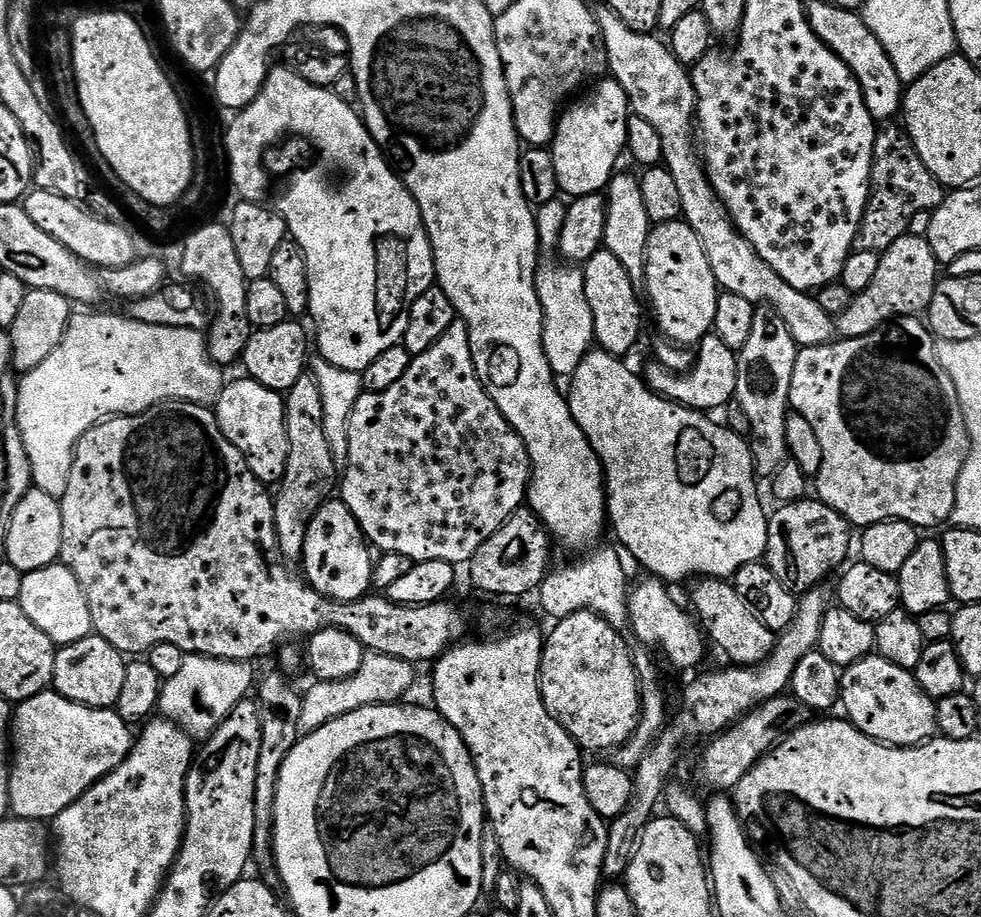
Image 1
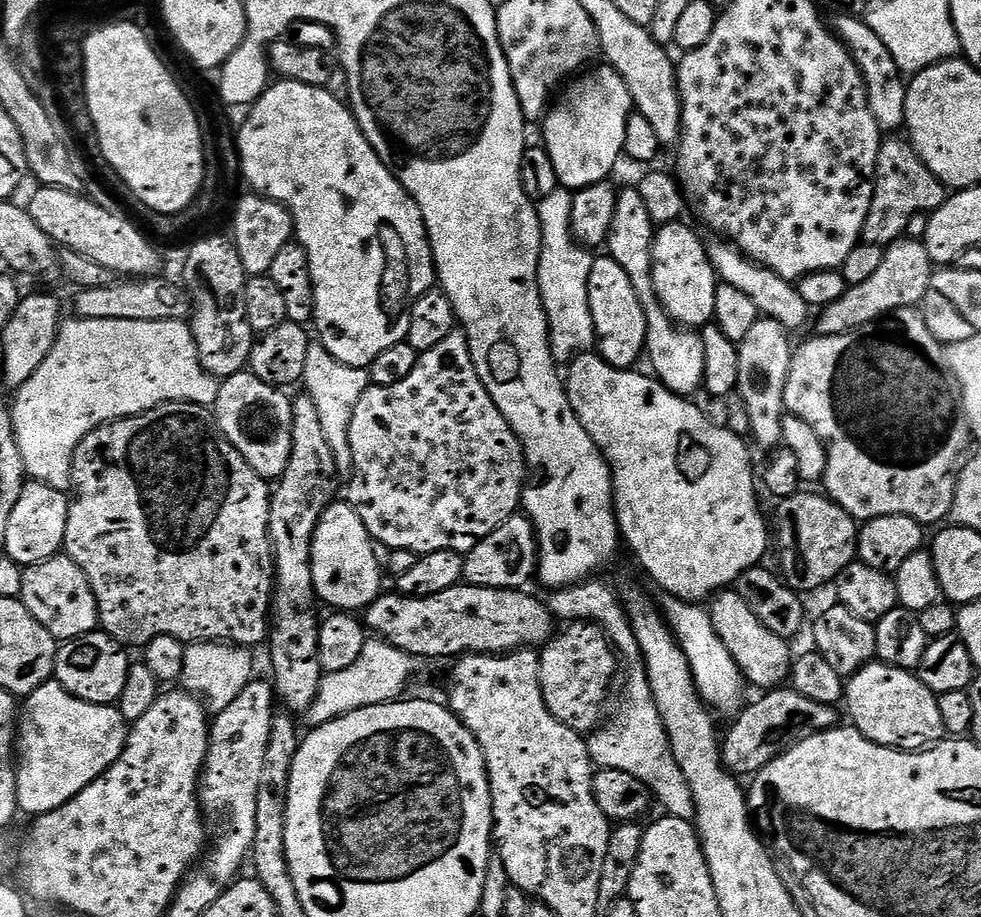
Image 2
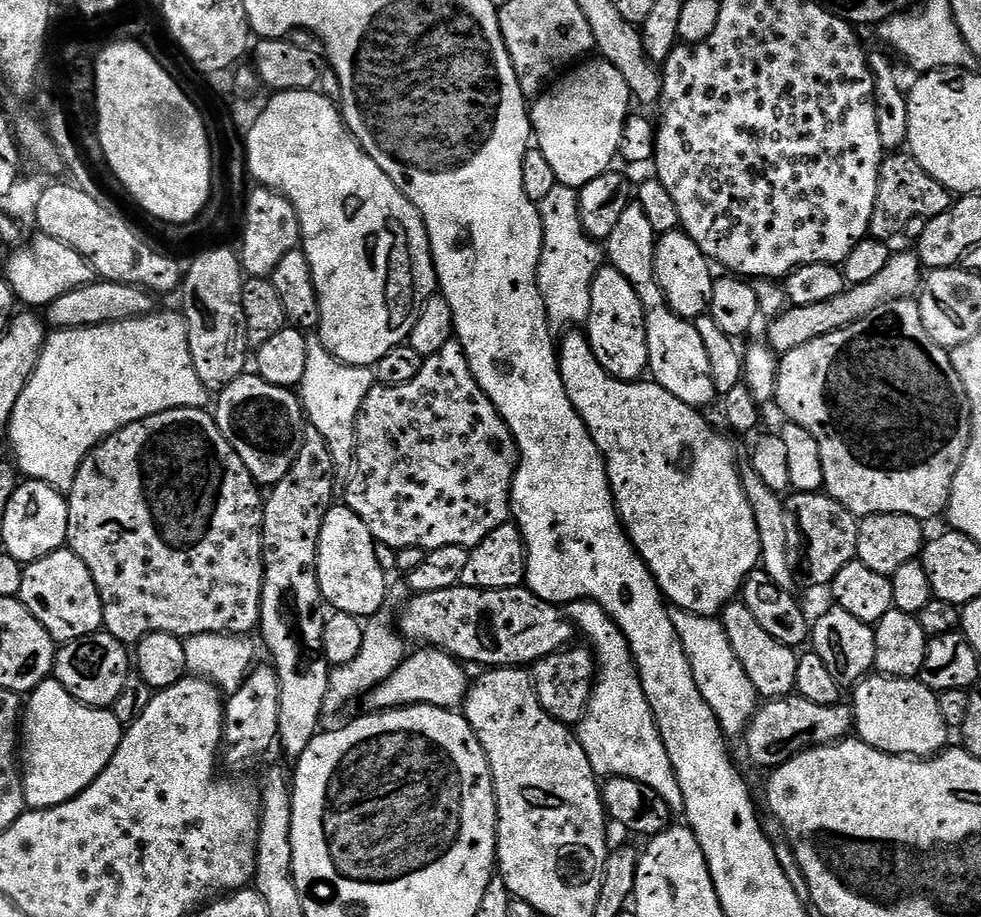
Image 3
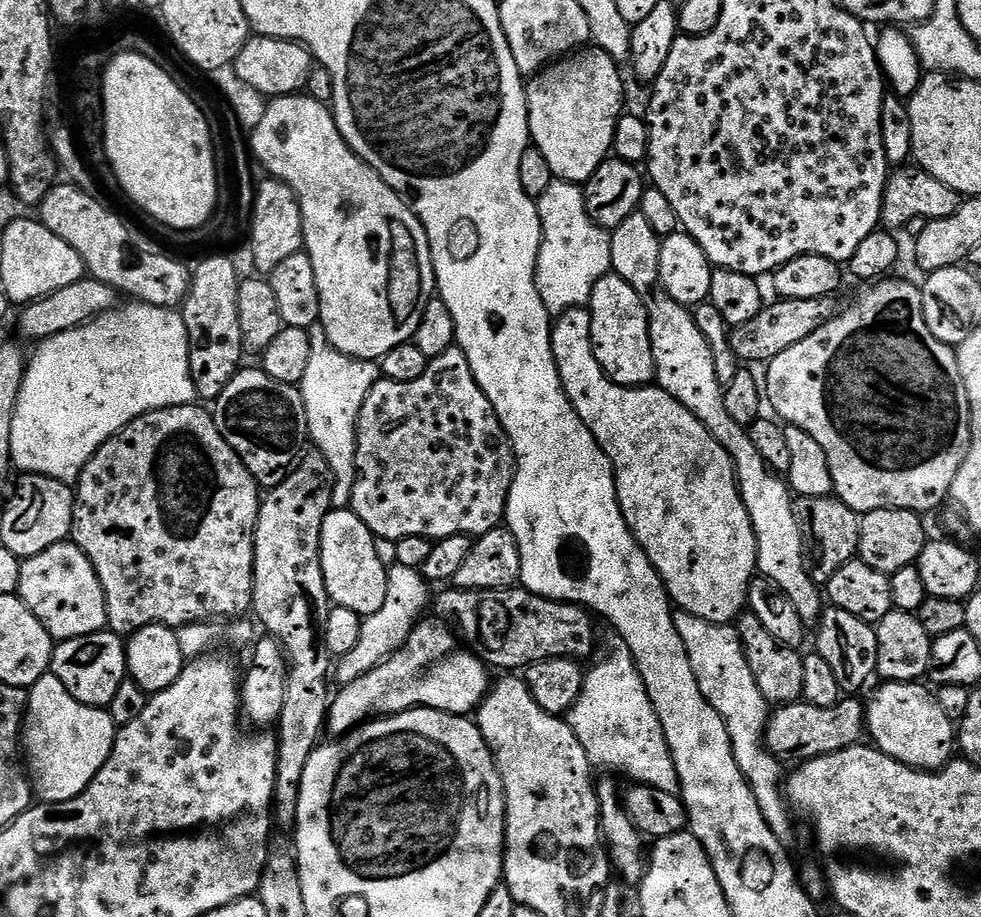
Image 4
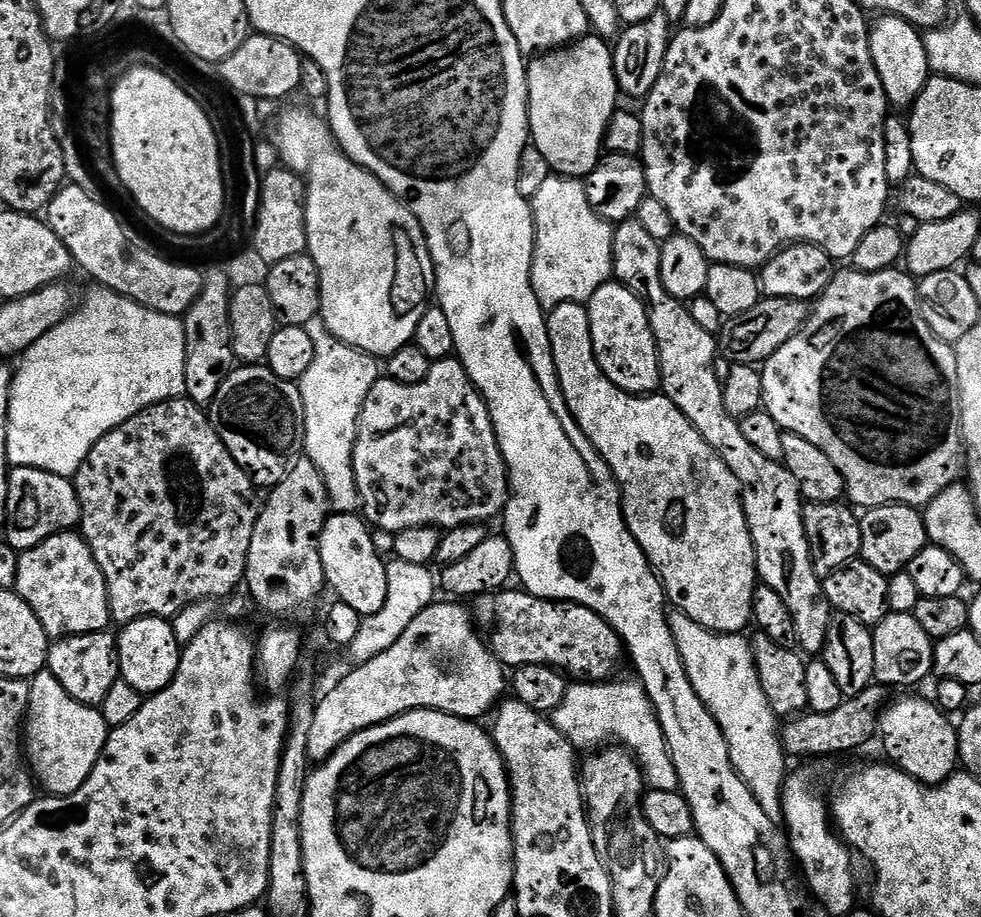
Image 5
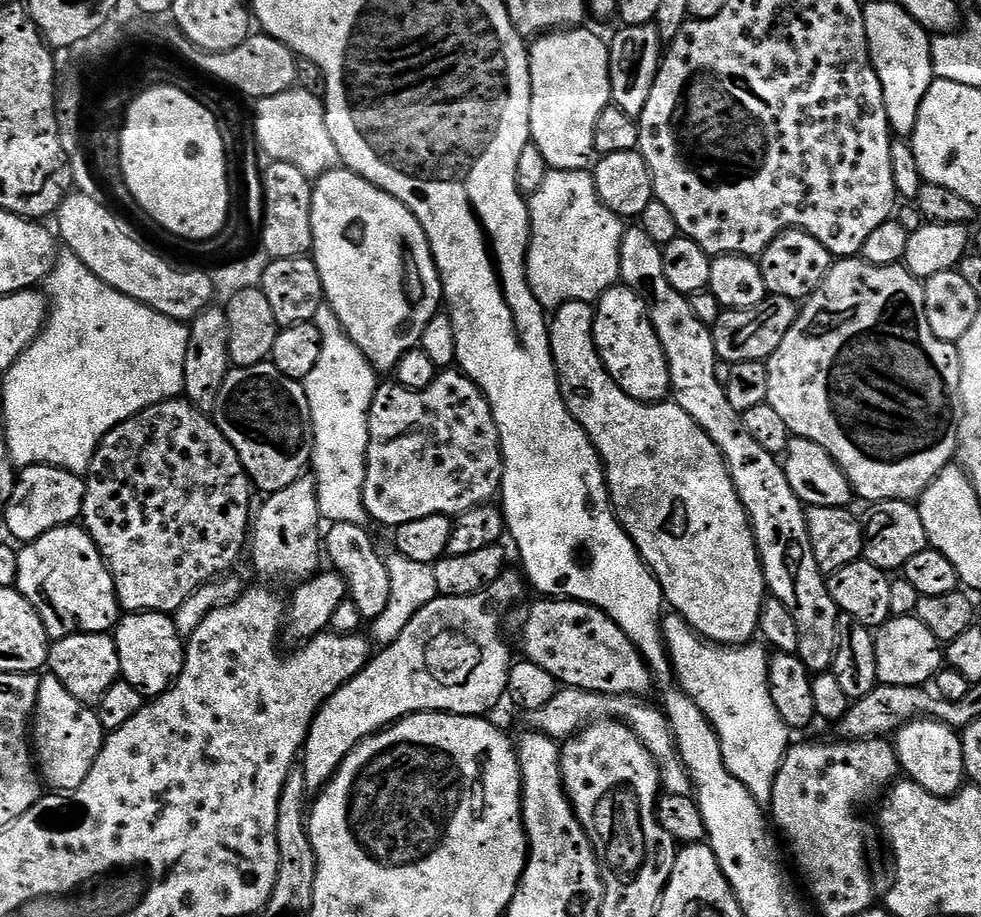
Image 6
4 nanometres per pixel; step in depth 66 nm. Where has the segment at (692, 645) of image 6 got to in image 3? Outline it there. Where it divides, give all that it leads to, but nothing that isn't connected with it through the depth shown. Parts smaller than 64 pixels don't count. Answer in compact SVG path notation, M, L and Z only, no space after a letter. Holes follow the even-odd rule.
M669 607L670 622L674 622L674 630L678 630L678 638L682 638L682 650L690 658L690 670L694 670L694 682L698 682L698 690L702 698L714 710L720 719L720 729L725 737L743 737L748 721L756 712L758 697L754 690L754 682L742 670L742 662L738 662L738 654L734 654L734 646L730 646L728 631L716 616L699 616L681 608Z

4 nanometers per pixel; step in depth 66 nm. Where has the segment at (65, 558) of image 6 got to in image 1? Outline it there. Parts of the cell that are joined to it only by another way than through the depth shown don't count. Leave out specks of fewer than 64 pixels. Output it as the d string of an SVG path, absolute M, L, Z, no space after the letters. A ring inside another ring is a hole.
M59 562L50 566L42 566L42 570L24 573L22 578L22 594L19 601L26 618L46 634L57 646L82 642L82 638L93 635L90 606L86 602L86 594L82 594L82 585L74 578L74 570L70 570Z

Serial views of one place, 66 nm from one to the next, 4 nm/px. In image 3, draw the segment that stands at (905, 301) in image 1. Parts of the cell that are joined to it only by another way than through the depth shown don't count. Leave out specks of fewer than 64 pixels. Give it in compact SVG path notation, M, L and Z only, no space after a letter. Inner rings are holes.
M897 251L886 262L885 268L870 282L853 284L845 287L842 294L835 298L826 298L826 302L814 302L810 306L788 306L778 316L771 317L766 343L773 352L783 354L790 350L798 350L798 346L806 346L806 342L814 342L814 338L822 338L826 334L834 334L834 330L842 330L854 322L868 316L878 306L891 300L907 300L917 295L922 284L922 265L915 251Z

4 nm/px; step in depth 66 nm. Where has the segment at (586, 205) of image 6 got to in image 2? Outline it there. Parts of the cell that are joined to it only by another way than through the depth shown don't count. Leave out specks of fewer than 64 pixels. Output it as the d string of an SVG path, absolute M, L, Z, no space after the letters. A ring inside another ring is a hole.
M558 187L554 194L536 204L540 219L540 261L536 281L540 287L542 306L548 319L548 341L557 365L567 366L580 355L595 349L594 314L590 314L590 270L593 253L579 244L570 226L573 193Z

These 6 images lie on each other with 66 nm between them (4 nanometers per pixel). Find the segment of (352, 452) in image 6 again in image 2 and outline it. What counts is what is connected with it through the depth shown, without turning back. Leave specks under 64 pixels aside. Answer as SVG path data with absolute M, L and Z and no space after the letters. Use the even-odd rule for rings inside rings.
M319 342L309 343L302 388L318 410L318 419L321 420L322 430L326 433L326 442L330 442L330 450L334 453L336 471L344 478L352 475L350 422L354 418L354 406L358 406L358 398L362 398L368 387L370 381L367 368L346 366L344 362L338 362L338 358L334 358L334 354L326 351Z

